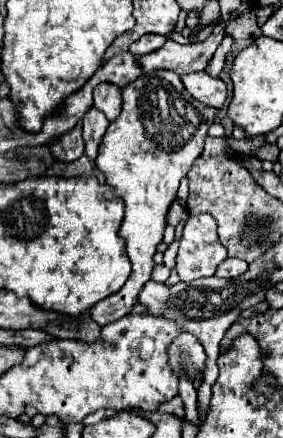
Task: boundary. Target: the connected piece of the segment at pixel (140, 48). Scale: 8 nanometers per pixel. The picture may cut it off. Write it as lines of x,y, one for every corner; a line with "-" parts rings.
141,36
137,42
129,46
129,50
133,56
143,56
161,48
165,42
167,42
167,36

